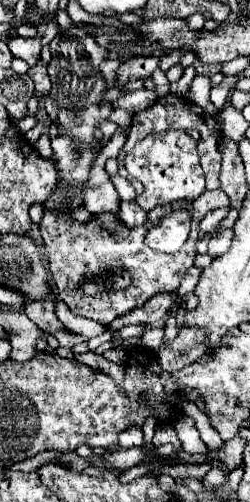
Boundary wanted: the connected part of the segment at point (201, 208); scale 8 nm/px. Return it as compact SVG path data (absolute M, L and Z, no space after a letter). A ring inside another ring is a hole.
M222 189L204 191L200 195L200 199L188 203L186 209L194 211L192 231L190 231L190 237L188 237L184 249L180 253L174 253L174 255L166 255L166 253L150 249L144 243L142 227L124 227L124 223L120 223L120 219L116 215L100 213L100 215L92 215L88 221L82 223L82 221L76 221L72 217L66 217L64 213L46 211L40 219L40 235L42 235L44 245L46 245L48 267L50 267L50 273L52 273L52 279L56 283L56 291L58 291L60 299L68 305L68 309L74 315L92 319L100 325L110 325L116 317L120 317L120 315L124 315L136 307L142 307L150 297L178 289L184 273L194 265L198 223L200 223L202 215L206 215L212 209L228 207L228 205L230 205L230 199ZM122 269L132 279L128 289L102 291L94 297L90 297L82 291L82 287L88 281L102 285L102 281L106 277L112 277Z

